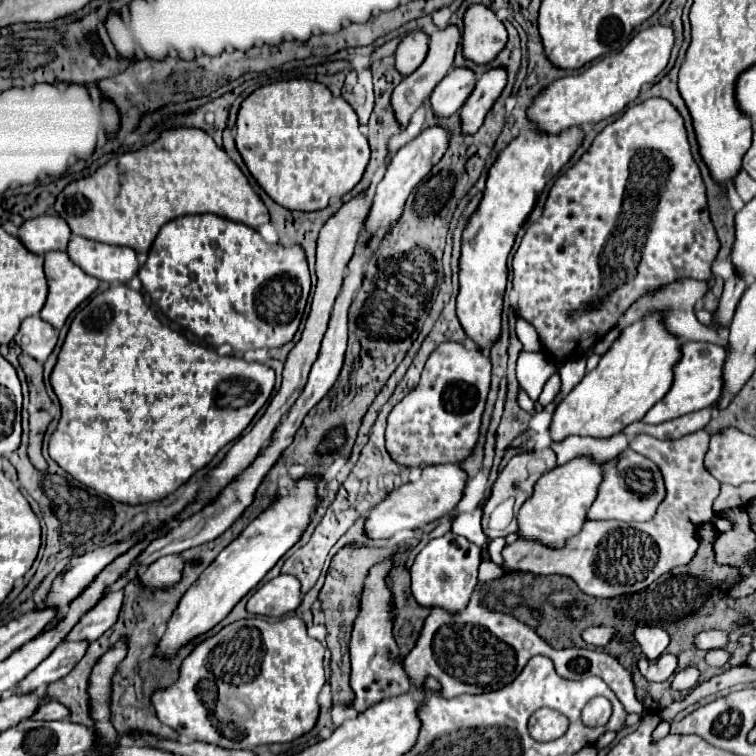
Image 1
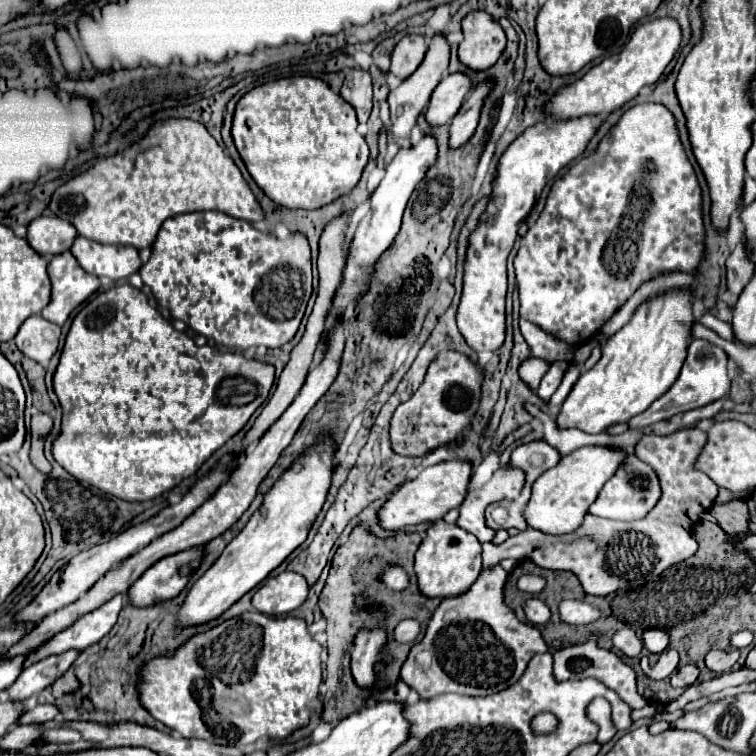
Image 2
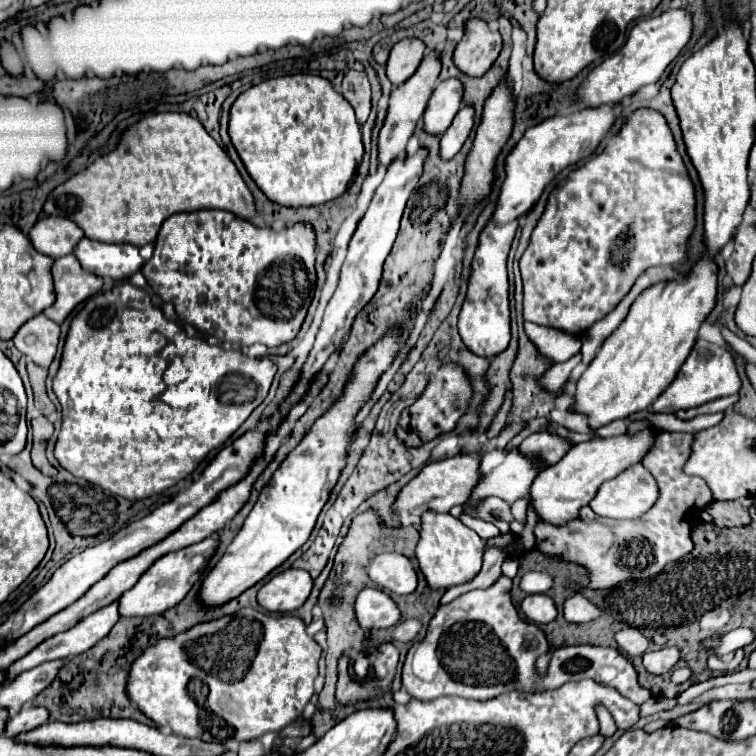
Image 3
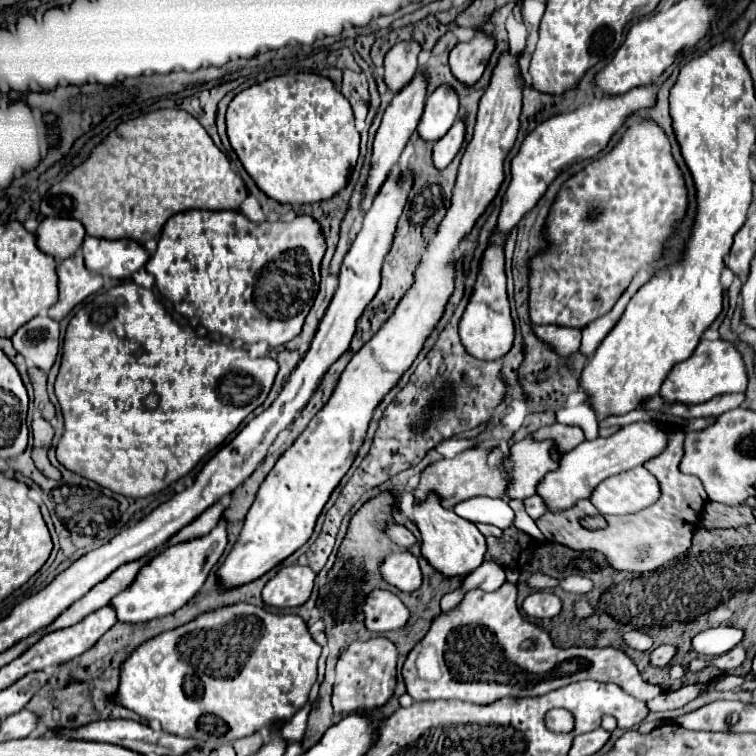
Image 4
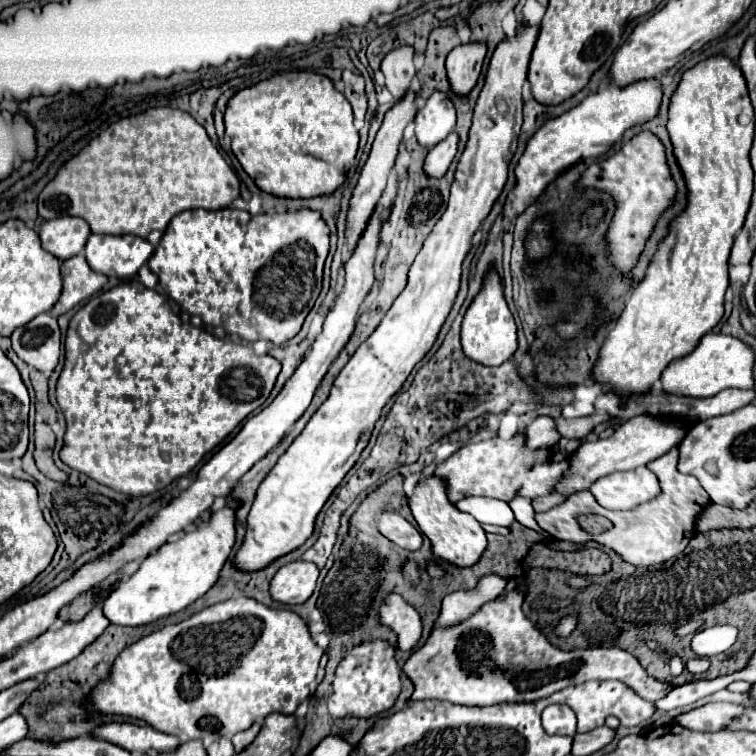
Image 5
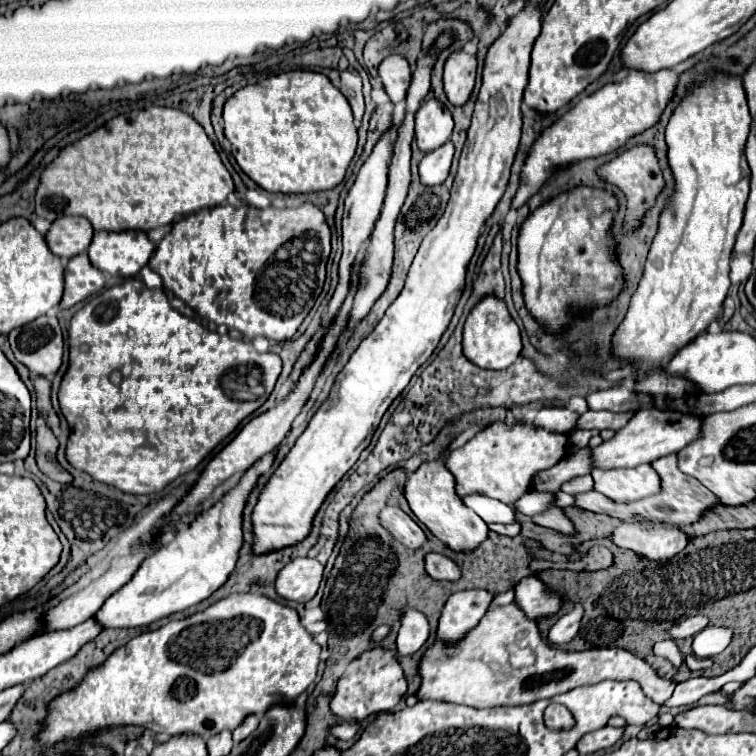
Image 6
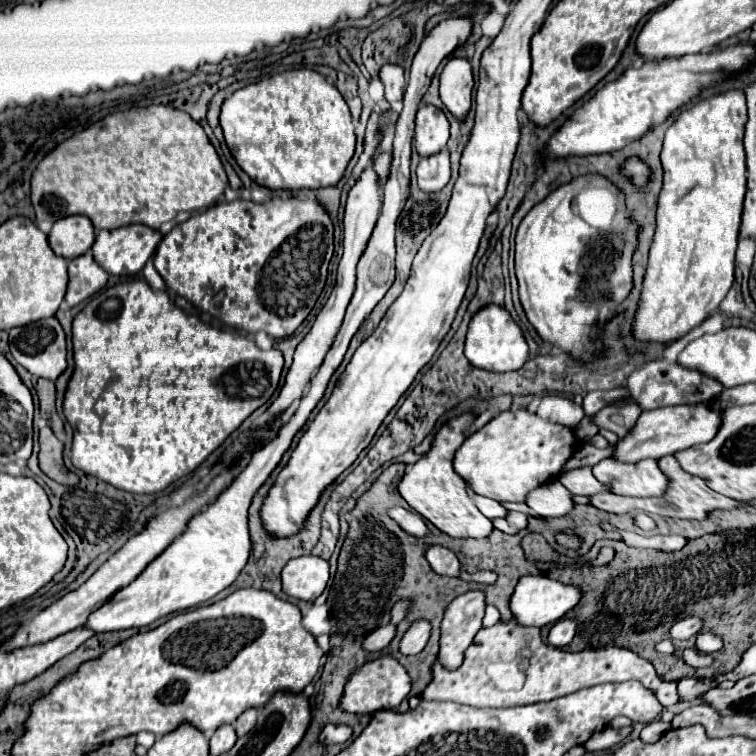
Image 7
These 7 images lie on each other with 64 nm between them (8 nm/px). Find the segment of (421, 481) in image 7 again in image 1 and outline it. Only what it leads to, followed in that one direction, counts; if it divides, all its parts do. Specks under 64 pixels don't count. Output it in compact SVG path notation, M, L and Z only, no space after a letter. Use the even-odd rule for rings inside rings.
M448 530L444 536L430 540L414 558L412 572L412 594L422 606L442 606L444 610L462 610L478 582L478 566L482 562L480 546L468 538Z

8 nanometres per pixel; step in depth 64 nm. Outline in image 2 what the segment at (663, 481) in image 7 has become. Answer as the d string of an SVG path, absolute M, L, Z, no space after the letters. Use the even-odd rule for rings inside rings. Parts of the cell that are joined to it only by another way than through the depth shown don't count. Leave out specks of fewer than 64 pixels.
M628 456L622 468L604 484L598 498L592 502L590 512L594 516L612 518L612 520L638 520L638 518L644 518L648 510L656 506L658 498L660 498L660 484L652 468L648 468L636 456Z

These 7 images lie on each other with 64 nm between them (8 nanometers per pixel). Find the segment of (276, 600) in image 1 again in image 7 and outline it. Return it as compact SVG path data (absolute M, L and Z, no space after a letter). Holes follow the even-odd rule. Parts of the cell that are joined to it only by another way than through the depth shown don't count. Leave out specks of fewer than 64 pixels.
M320 556L294 558L282 570L282 588L298 600L316 600L330 580L330 564Z

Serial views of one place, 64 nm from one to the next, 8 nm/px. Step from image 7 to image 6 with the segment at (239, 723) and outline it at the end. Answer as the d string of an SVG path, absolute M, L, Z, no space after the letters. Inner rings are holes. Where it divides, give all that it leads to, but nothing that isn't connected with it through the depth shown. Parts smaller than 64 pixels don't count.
M248 714L248 716L244 718L244 722L232 732L232 734L234 734L234 742L238 744L238 742L244 740L246 736L250 736L250 734L256 730L256 726L258 726L258 718L256 718L254 714Z

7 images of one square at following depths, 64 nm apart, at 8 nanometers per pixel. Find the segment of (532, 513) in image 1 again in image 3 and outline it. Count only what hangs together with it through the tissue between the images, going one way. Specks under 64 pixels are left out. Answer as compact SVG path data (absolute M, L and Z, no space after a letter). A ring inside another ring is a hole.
M644 428L634 434L626 432L614 438L592 438L588 442L576 444L568 454L554 466L548 466L532 484L532 502L540 520L554 524L564 524L578 516L580 506L588 504L602 482L618 476L626 468L638 464L654 446L658 432L654 428Z

